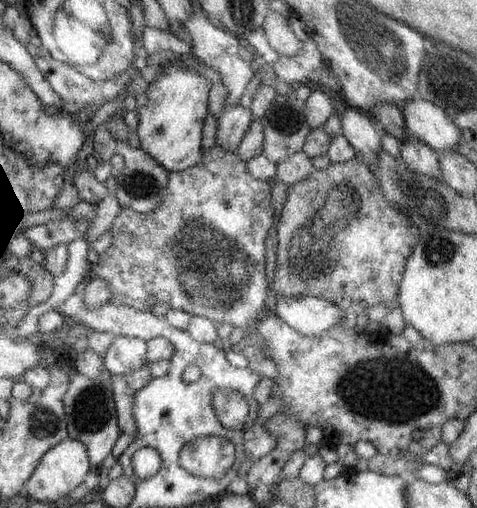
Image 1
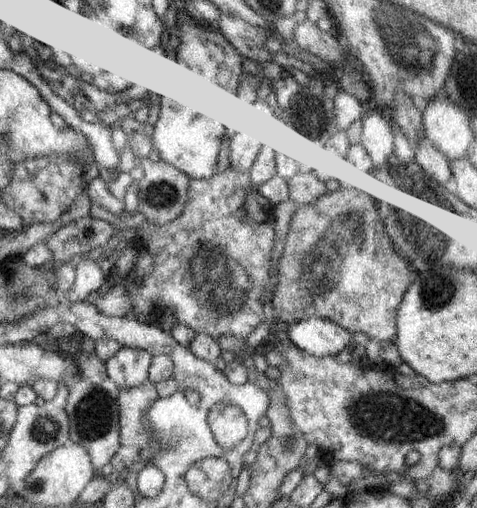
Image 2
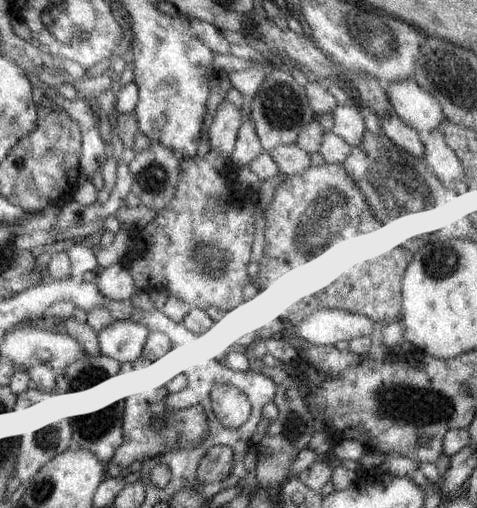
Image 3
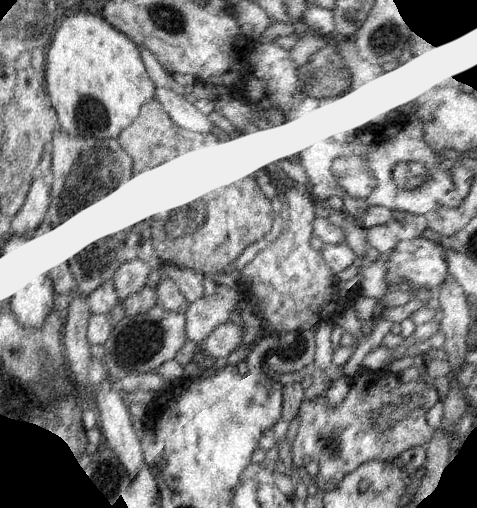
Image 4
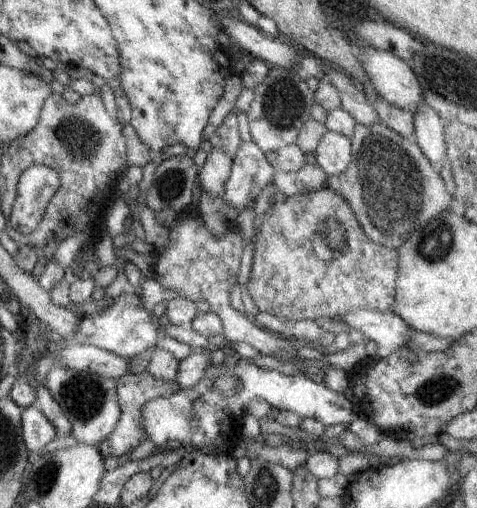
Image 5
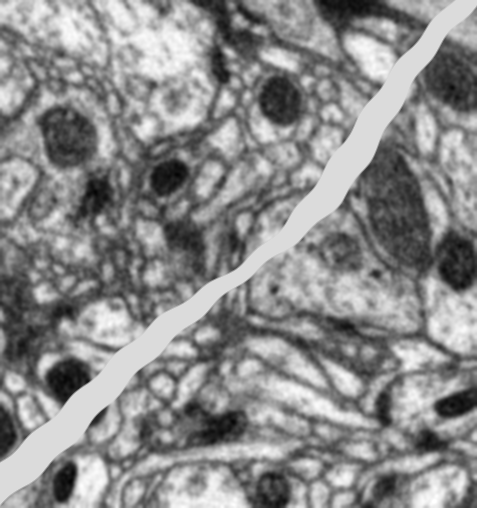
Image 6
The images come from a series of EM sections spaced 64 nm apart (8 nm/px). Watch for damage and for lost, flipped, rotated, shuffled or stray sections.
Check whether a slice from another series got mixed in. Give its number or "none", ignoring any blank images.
none

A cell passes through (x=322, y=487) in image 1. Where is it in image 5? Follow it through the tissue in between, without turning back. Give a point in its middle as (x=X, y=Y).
(x=406, y=489)

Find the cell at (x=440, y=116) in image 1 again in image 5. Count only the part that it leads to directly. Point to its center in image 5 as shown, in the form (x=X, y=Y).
(x=392, y=78)

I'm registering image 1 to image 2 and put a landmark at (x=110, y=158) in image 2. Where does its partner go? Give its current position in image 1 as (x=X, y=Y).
(x=95, y=147)

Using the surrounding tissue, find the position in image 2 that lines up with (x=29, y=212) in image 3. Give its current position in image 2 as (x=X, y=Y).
(x=39, y=225)

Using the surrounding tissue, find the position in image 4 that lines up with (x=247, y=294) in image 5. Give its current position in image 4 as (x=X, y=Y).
(x=275, y=226)

